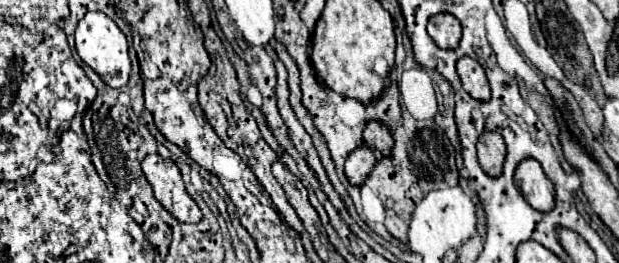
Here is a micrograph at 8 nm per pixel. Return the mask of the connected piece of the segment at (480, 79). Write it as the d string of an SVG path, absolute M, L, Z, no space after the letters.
M461 57L461 59L457 59L457 75L459 75L461 83L463 83L463 89L465 89L473 99L487 101L487 99L491 97L485 71L483 71L483 67L481 67L475 59L471 59L471 57Z

